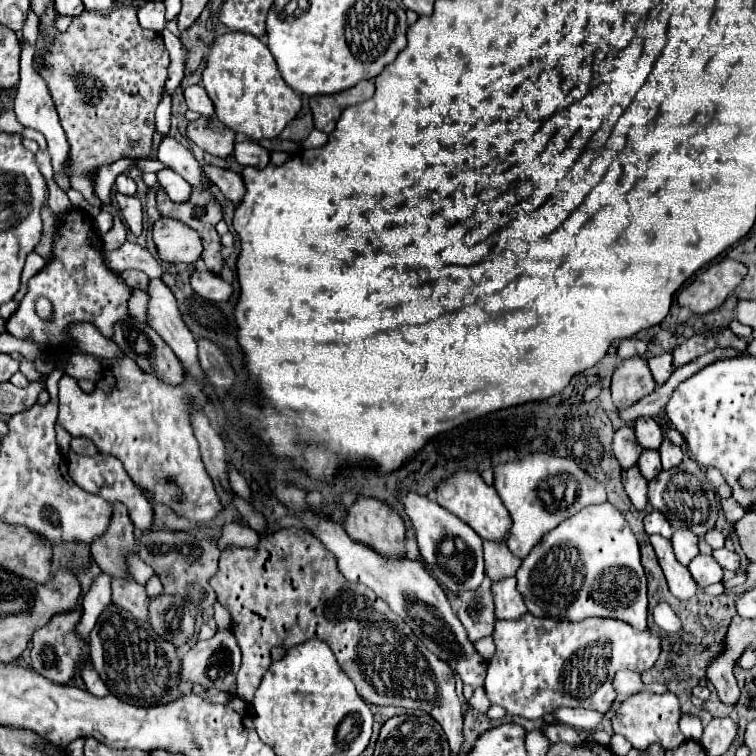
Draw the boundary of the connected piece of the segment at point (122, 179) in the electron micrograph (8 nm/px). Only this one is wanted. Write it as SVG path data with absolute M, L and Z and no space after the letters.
M125 174L117 176L117 180L115 180L115 188L117 188L117 192L121 192L121 194L127 194L127 196L135 194L135 190L137 190L135 182L133 182L129 176L125 176Z

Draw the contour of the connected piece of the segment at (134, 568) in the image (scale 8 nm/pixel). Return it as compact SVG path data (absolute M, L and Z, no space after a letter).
M136 560L129 565L129 573L138 583L145 586L147 580L153 576L153 568L147 566L142 560Z

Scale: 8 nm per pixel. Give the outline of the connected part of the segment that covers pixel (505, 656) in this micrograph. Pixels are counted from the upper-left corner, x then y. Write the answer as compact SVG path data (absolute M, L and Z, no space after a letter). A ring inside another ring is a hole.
M523 614L519 620L497 620L495 632L495 656L489 660L485 692L491 704L505 708L511 716L521 716L529 720L539 720L545 714L569 706L569 708L587 708L597 712L607 712L615 700L615 690L611 686L615 672L633 670L637 674L647 672L661 650L659 638L651 632L637 632L629 624L611 620L611 618L585 618L581 622L537 618L533 614Z

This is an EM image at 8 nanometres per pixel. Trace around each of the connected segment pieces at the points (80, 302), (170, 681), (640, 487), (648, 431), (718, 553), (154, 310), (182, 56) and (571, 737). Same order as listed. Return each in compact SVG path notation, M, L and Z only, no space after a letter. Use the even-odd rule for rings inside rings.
M69 210L59 224L53 250L55 258L47 262L47 266L37 272L27 282L27 294L23 296L23 322L19 322L19 308L17 312L7 320L7 332L17 338L33 338L35 342L45 342L51 348L49 352L55 352L57 346L63 344L65 328L69 322L93 322L103 336L113 334L113 324L117 320L123 320L129 316L127 312L127 300L131 296L131 288L123 284L121 276L111 272L103 264L101 246L97 242L89 240L91 232L91 220L81 210ZM69 226L73 230L73 238L69 240ZM45 296L53 304L53 314L49 320L43 320L35 312L35 302Z
M107 606L101 612L97 626L89 636L89 658L109 692L123 702L135 706L157 706L181 696L177 650L169 642L163 642L147 622L133 618L117 606Z
M637 466L623 470L623 486L625 492L629 496L629 500L633 502L633 506L637 510L643 510L649 504L649 496L647 496L647 480L643 478L643 474L637 470Z
M637 418L633 430L635 430L635 436L637 436L637 440L639 440L639 444L643 448L657 450L661 446L661 442L663 442L661 428L653 418Z
M719 548L719 550L713 550L713 558L717 560L717 564L723 568L723 570L739 570L739 564L741 564L741 558L737 552L731 552L727 548Z
M149 280L147 296L147 324L173 348L185 370L197 380L201 380L201 368L197 362L197 342L193 334L185 328L171 290L161 280Z
M167 28L161 32L163 40L165 40L165 46L169 50L169 56L171 56L171 64L169 64L169 74L167 74L167 88L173 90L181 84L183 80L183 70L185 70L185 62L187 62L187 46L175 36L171 34Z
M545 724L543 726L547 738L551 742L567 742L571 746L577 746L581 744L579 736L577 736L577 730L573 730L571 726L565 726L565 724Z

